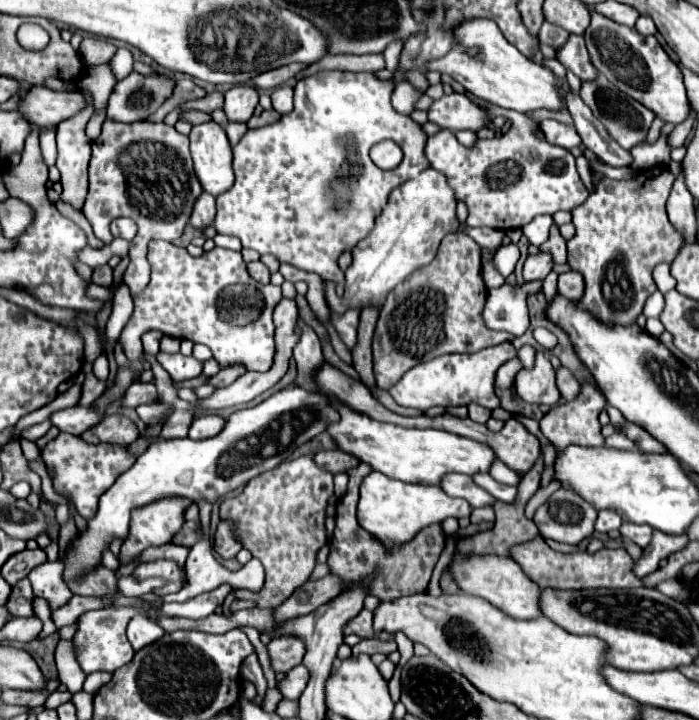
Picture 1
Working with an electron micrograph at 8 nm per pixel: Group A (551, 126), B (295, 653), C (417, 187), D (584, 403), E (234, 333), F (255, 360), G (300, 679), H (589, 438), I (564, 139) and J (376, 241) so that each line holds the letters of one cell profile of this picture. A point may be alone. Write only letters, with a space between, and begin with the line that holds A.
A I
B
C J
D H
E F
G

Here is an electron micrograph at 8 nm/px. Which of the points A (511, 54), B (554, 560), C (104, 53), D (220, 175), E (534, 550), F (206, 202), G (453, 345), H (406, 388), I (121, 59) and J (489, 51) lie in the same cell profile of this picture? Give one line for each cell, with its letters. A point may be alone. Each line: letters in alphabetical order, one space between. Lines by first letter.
A J
B E
C
D
F
G
H
I

